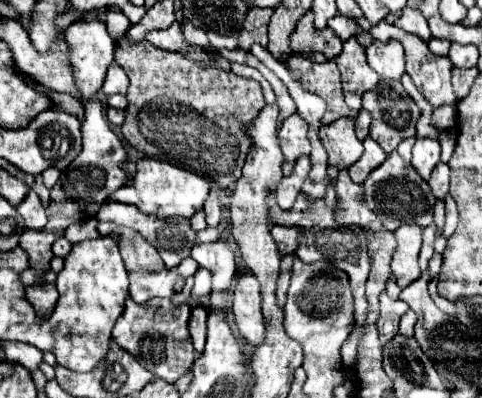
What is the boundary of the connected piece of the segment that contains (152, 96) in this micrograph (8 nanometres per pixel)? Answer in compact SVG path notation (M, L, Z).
M120 41L116 63L130 79L124 139L150 159L166 161L212 179L226 189L240 177L250 139L236 121L250 121L262 109L262 89L254 79L236 77L214 65L202 65L180 51L166 51L148 41L130 45Z

